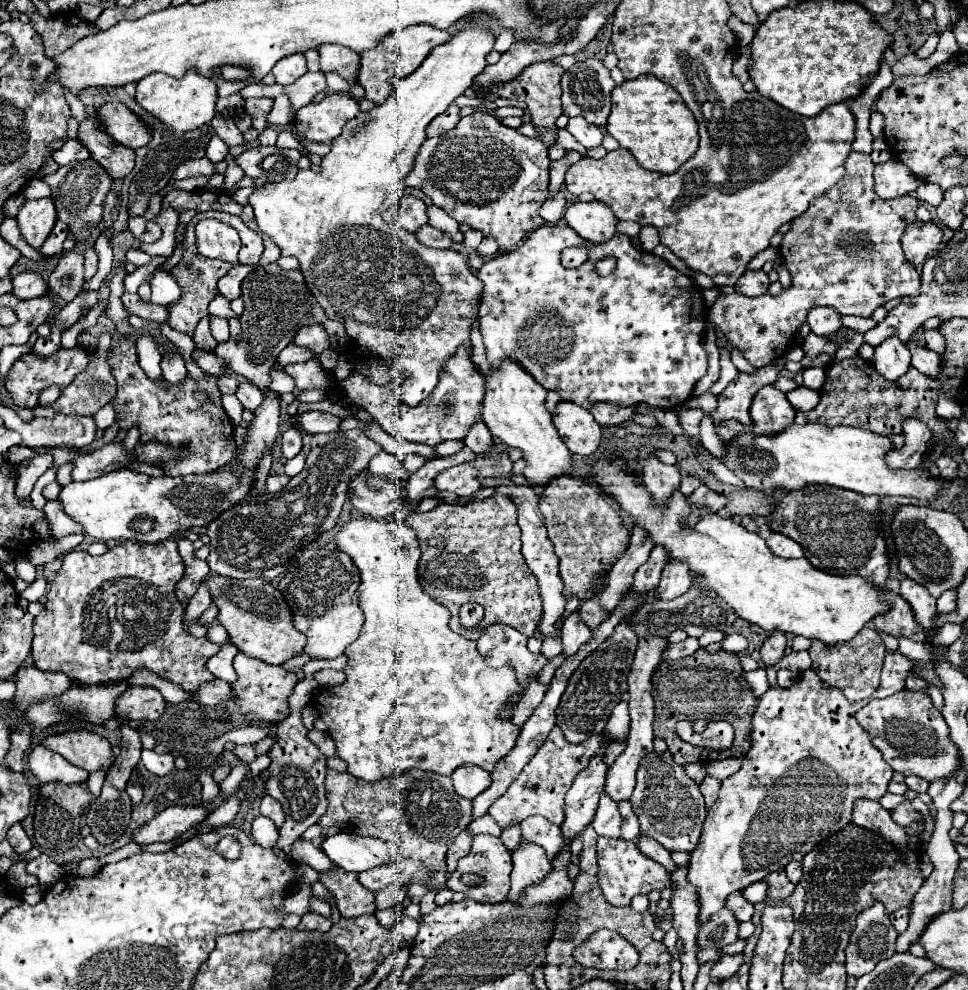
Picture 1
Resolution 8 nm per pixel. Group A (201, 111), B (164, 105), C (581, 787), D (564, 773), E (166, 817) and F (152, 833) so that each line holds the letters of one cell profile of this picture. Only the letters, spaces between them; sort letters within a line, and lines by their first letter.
A B
C
D
E F

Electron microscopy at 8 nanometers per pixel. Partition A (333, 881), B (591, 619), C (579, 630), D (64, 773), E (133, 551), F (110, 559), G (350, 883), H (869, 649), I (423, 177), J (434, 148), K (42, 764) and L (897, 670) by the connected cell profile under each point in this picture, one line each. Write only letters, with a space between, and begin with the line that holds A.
A G
B
C
D K
E F
H
I J
L

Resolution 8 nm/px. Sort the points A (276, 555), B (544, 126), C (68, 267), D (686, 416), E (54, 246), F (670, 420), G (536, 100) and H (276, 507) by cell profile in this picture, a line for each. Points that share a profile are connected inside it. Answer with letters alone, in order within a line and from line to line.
A H
B G
C
D
E
F

